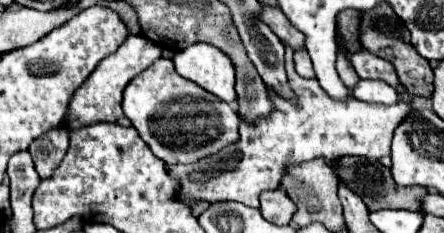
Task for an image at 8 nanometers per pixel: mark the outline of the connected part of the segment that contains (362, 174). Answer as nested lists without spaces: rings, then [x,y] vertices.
[[[350,157],[350,163],[338,161],[334,165],[334,169],[346,181],[346,185],[350,185],[350,189],[354,189],[354,193],[358,193],[358,197],[366,203],[368,211],[378,211],[378,209],[408,209],[408,211],[424,213],[422,211],[422,199],[424,199],[424,195],[428,191],[422,189],[422,187],[400,187],[400,185],[396,185],[394,179],[392,179],[390,169],[380,165],[380,161]]]

